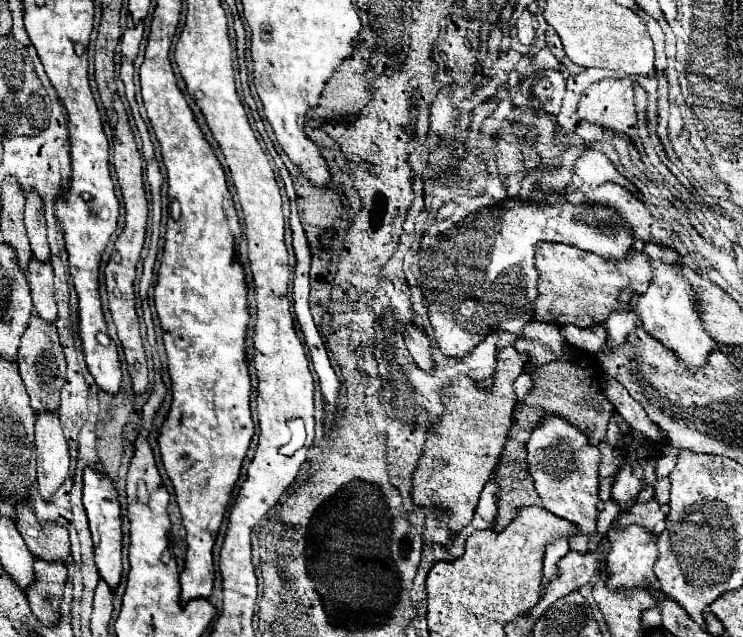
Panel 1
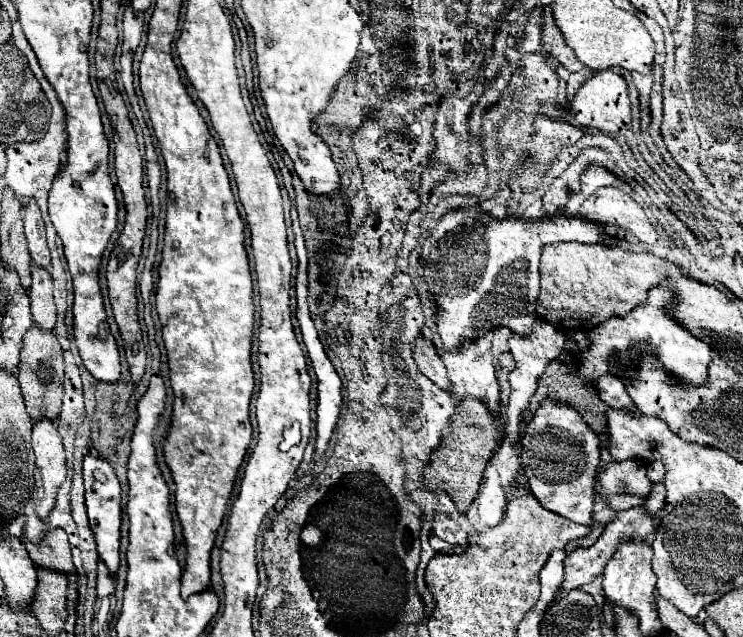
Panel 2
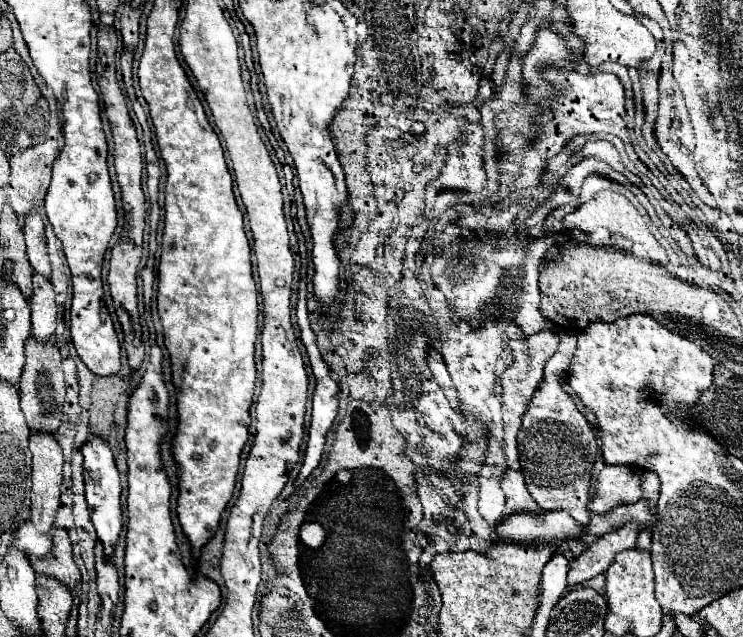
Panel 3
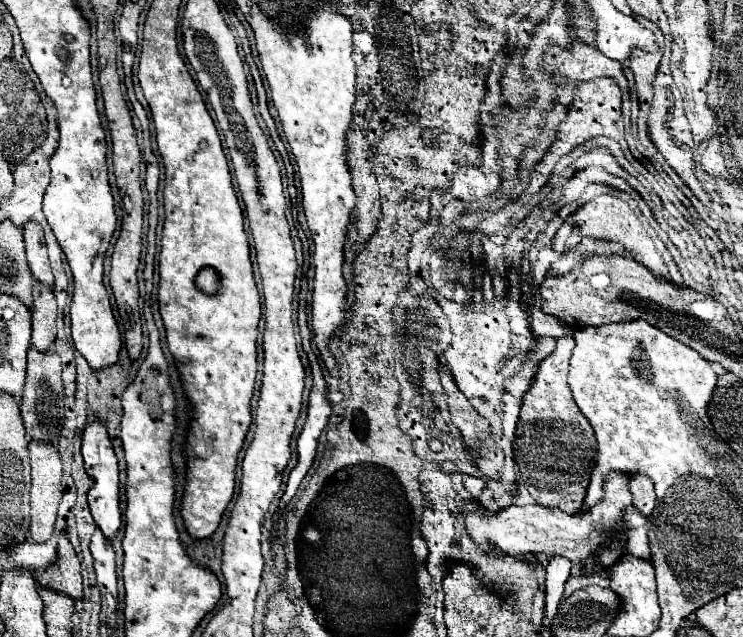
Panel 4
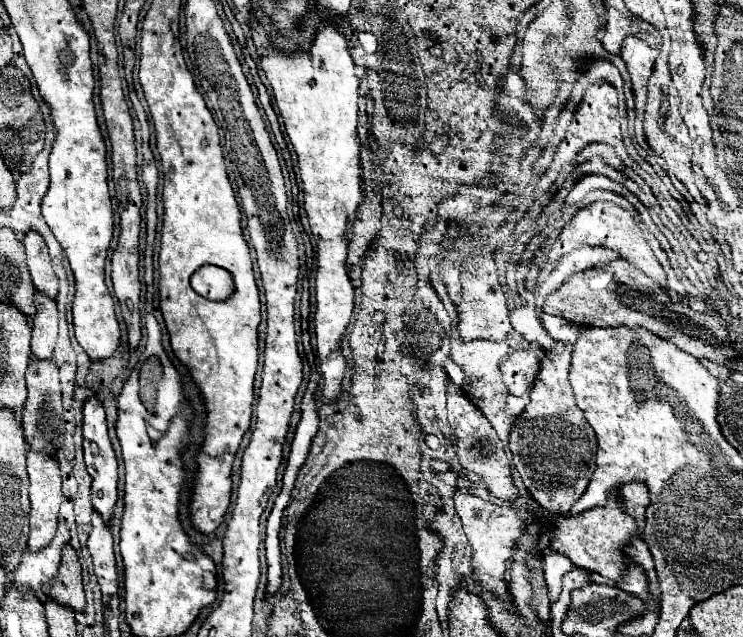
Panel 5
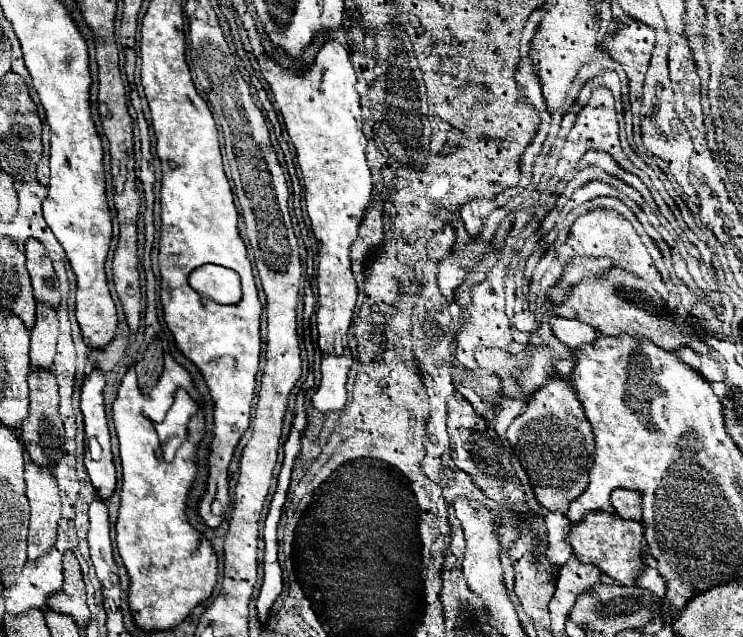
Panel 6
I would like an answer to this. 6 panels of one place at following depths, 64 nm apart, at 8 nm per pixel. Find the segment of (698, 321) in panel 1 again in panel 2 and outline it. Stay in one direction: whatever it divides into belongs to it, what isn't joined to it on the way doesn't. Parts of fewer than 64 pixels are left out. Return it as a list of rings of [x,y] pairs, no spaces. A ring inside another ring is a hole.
[[[654,286],[648,292],[648,300],[644,300],[642,304],[638,304],[632,312],[628,312],[628,316],[614,316],[602,324],[598,324],[598,328],[590,330],[588,334],[592,336],[592,346],[586,352],[580,352],[580,376],[586,384],[596,384],[596,380],[602,374],[612,374],[610,372],[610,360],[614,354],[620,356],[622,368],[628,368],[632,364],[632,354],[630,352],[630,344],[634,344],[634,348],[638,348],[638,344],[642,346],[652,346],[656,350],[656,356],[676,374],[678,380],[682,380],[682,384],[704,384],[706,376],[708,376],[708,362],[712,358],[712,348],[708,344],[704,344],[702,340],[698,340],[696,336],[692,336],[672,314],[672,306],[676,304],[676,294],[672,286]]]

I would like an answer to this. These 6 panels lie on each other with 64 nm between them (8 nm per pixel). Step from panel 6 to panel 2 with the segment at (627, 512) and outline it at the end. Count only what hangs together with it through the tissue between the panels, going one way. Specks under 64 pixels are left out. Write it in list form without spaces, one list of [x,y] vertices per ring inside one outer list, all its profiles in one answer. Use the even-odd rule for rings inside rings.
[[[652,462],[648,466],[647,476],[652,484],[658,484],[658,482],[664,480],[664,472],[666,472],[666,468],[664,468],[662,462]]]

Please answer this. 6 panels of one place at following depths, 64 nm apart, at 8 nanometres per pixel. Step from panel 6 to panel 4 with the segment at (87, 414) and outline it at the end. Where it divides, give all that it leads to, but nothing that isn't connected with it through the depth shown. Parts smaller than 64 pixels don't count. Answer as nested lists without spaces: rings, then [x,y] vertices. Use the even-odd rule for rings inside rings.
[[[90,420],[82,434],[82,456],[84,456],[84,468],[86,474],[94,480],[88,490],[88,506],[92,512],[92,518],[96,526],[102,530],[102,534],[112,540],[122,524],[120,518],[120,490],[118,490],[118,460],[112,450],[106,426],[98,420]]]

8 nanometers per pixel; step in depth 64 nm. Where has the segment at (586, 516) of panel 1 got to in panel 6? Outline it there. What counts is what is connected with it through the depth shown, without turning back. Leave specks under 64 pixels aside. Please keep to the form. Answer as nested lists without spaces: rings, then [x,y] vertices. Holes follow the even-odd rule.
[[[560,374],[548,376],[546,384],[530,396],[530,402],[528,402],[526,410],[510,424],[506,438],[508,438],[508,442],[514,450],[514,456],[520,460],[522,468],[526,470],[538,502],[544,508],[548,508],[550,512],[566,514],[568,504],[572,500],[576,500],[586,490],[588,472],[590,472],[590,466],[594,464],[592,462],[594,434],[592,434],[590,422],[586,420],[586,416],[582,412],[582,404],[578,404],[578,398],[576,398],[576,392],[574,392],[572,384],[566,378],[562,378]]]

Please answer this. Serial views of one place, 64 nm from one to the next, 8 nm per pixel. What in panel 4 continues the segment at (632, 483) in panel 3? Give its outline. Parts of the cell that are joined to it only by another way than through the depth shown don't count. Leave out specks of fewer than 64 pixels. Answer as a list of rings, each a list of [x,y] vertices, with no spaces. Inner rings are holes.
[[[610,472],[604,480],[604,498],[588,508],[582,516],[570,516],[558,508],[544,508],[538,504],[532,506],[508,506],[500,512],[486,512],[482,506],[470,508],[472,502],[466,504],[466,532],[474,536],[474,542],[480,546],[496,546],[504,554],[516,556],[522,552],[542,552],[548,556],[560,554],[572,560],[572,564],[582,564],[582,560],[590,560],[594,552],[610,538],[614,532],[610,526],[618,522],[632,504],[630,492],[630,476],[626,472]]]

